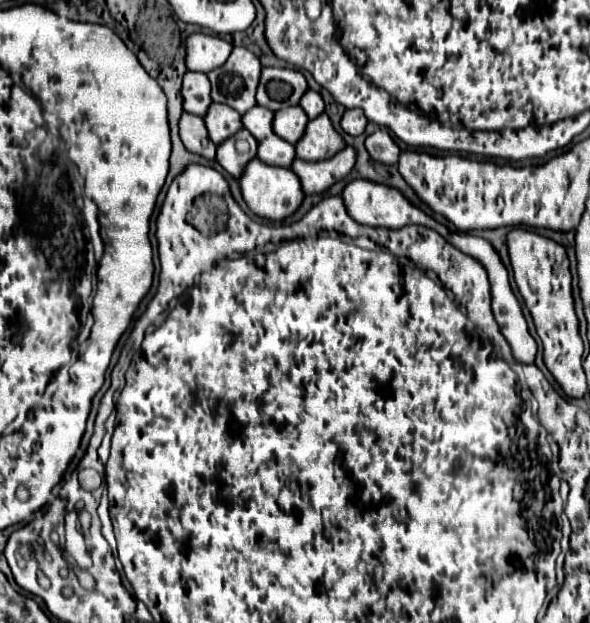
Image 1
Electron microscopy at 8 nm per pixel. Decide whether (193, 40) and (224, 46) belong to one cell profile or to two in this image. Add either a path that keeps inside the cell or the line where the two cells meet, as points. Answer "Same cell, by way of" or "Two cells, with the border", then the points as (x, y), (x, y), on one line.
Same cell, by way of (208, 41)

